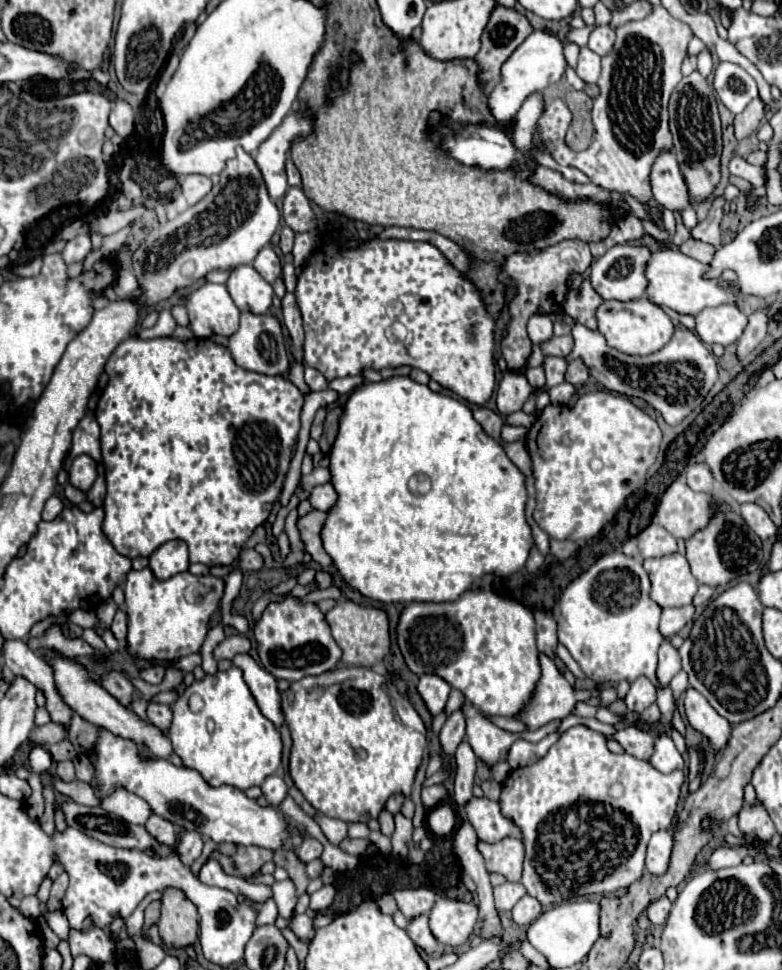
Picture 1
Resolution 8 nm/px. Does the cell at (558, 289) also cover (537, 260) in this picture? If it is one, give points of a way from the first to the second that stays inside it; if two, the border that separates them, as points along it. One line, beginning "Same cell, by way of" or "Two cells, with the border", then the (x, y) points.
Same cell, by way of (550, 275)

